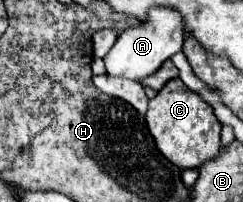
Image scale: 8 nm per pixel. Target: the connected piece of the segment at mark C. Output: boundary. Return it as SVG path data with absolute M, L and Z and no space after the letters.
M180 79L168 81L156 97L150 99L146 121L160 153L180 169L196 169L220 153L220 121L216 119L212 107Z

